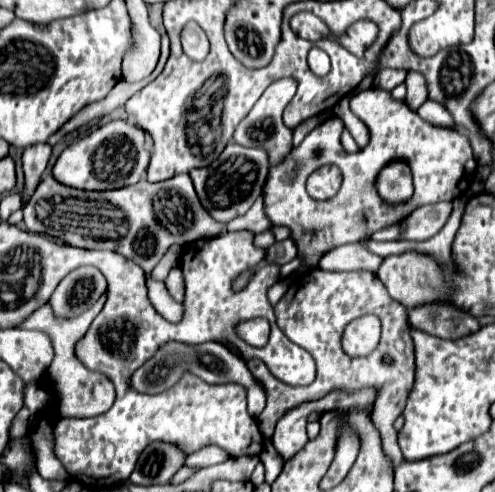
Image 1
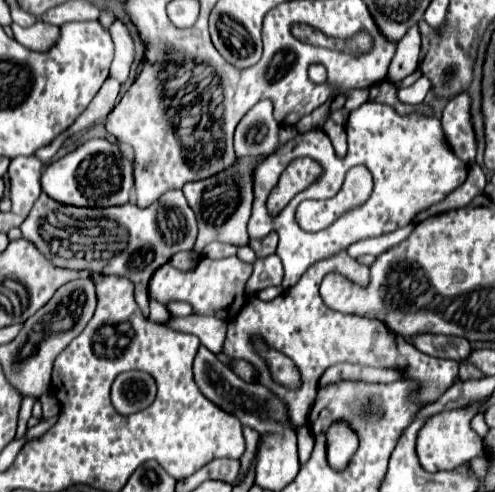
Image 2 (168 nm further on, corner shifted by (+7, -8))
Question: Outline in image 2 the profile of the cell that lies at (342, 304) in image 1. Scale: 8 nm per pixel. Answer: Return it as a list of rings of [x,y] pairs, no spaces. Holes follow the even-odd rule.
[[[339,252],[333,258],[321,260],[313,264],[301,278],[299,282],[285,290],[281,296],[277,296],[273,302],[263,302],[259,298],[249,298],[247,304],[241,308],[237,318],[228,322],[227,340],[225,340],[225,354],[233,360],[246,360],[249,363],[261,363],[251,344],[249,334],[261,334],[265,342],[289,356],[301,370],[303,376],[303,386],[297,392],[291,392],[279,384],[275,384],[269,376],[267,366],[257,369],[257,382],[265,384],[271,388],[275,396],[281,396],[285,400],[285,410],[289,414],[289,420],[295,426],[301,426],[307,422],[307,414],[313,408],[313,400],[317,396],[317,382],[321,374],[335,366],[335,364],[361,364],[361,366],[377,366],[377,368],[393,368],[401,372],[403,380],[413,380],[419,384],[419,388],[411,394],[411,400],[417,404],[431,404],[439,400],[457,380],[459,380],[459,362],[455,360],[445,360],[445,358],[433,358],[423,352],[419,352],[413,344],[409,344],[405,338],[389,330],[383,322],[367,316],[357,316],[353,314],[345,315],[333,308],[327,308],[321,294],[319,294],[319,284],[321,280],[337,272],[351,280],[357,286],[367,286],[369,284],[369,266],[359,264],[357,260],[349,258],[347,252]]]

